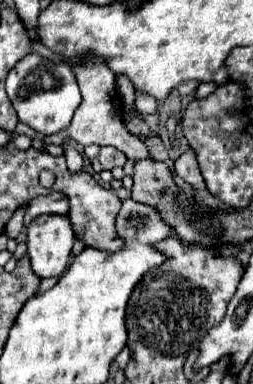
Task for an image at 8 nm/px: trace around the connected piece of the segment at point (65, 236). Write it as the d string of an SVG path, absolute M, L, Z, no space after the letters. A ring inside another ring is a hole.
M43 214L27 226L27 252L39 278L61 276L69 264L75 232L67 216Z

